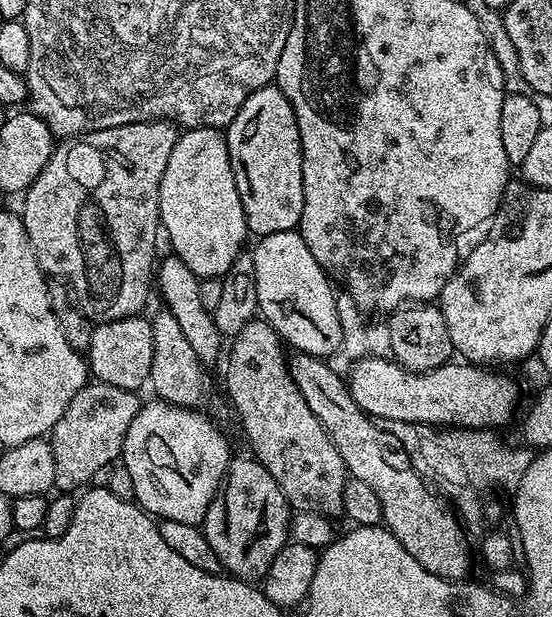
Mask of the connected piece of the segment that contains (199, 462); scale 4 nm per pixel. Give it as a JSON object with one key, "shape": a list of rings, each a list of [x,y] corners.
{"shape":[[[145,401],[134,420],[130,420],[124,441],[122,464],[126,472],[130,472],[130,480],[134,480],[135,501],[153,519],[200,526],[228,473],[228,442],[223,432],[206,415],[199,414],[199,409],[151,401]]]}

